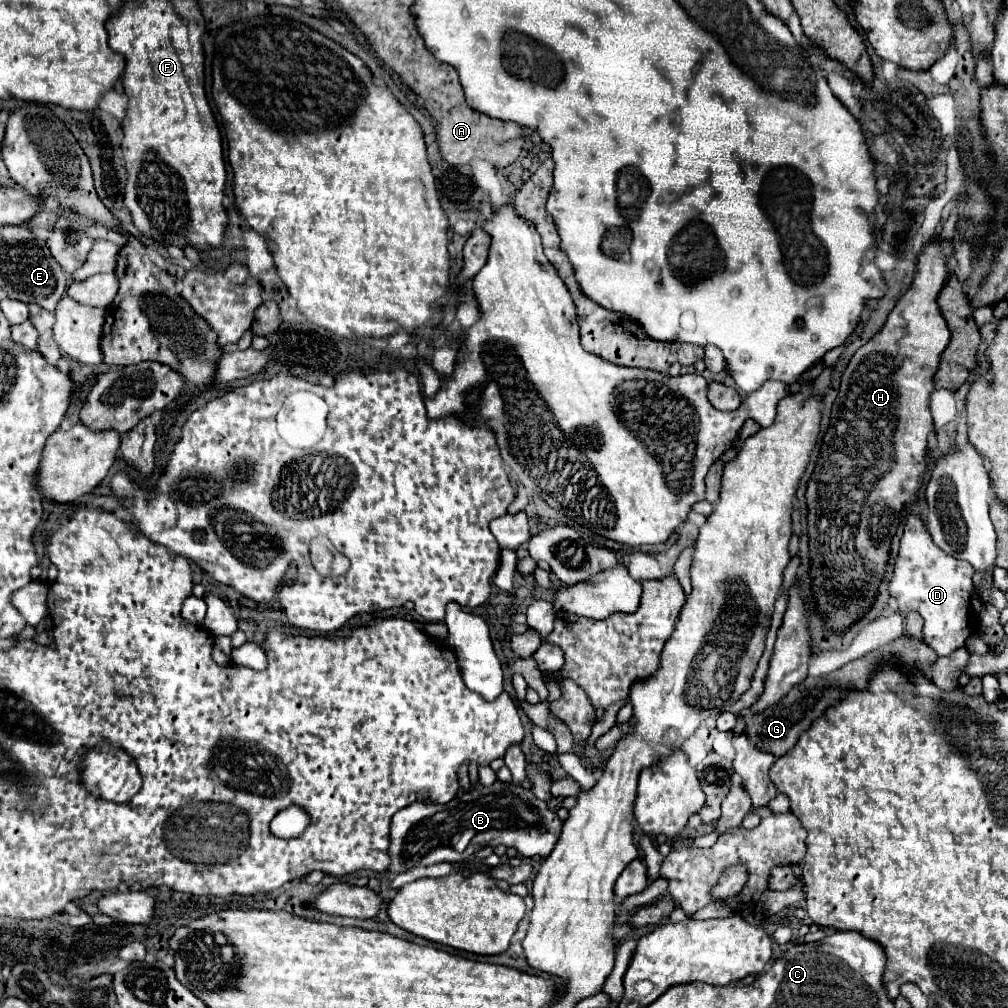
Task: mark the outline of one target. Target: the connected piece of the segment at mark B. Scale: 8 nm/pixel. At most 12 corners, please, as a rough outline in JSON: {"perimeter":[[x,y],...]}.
{"perimeter":[[516,784],[392,818],[390,872],[484,846],[546,858],[562,820]]}

